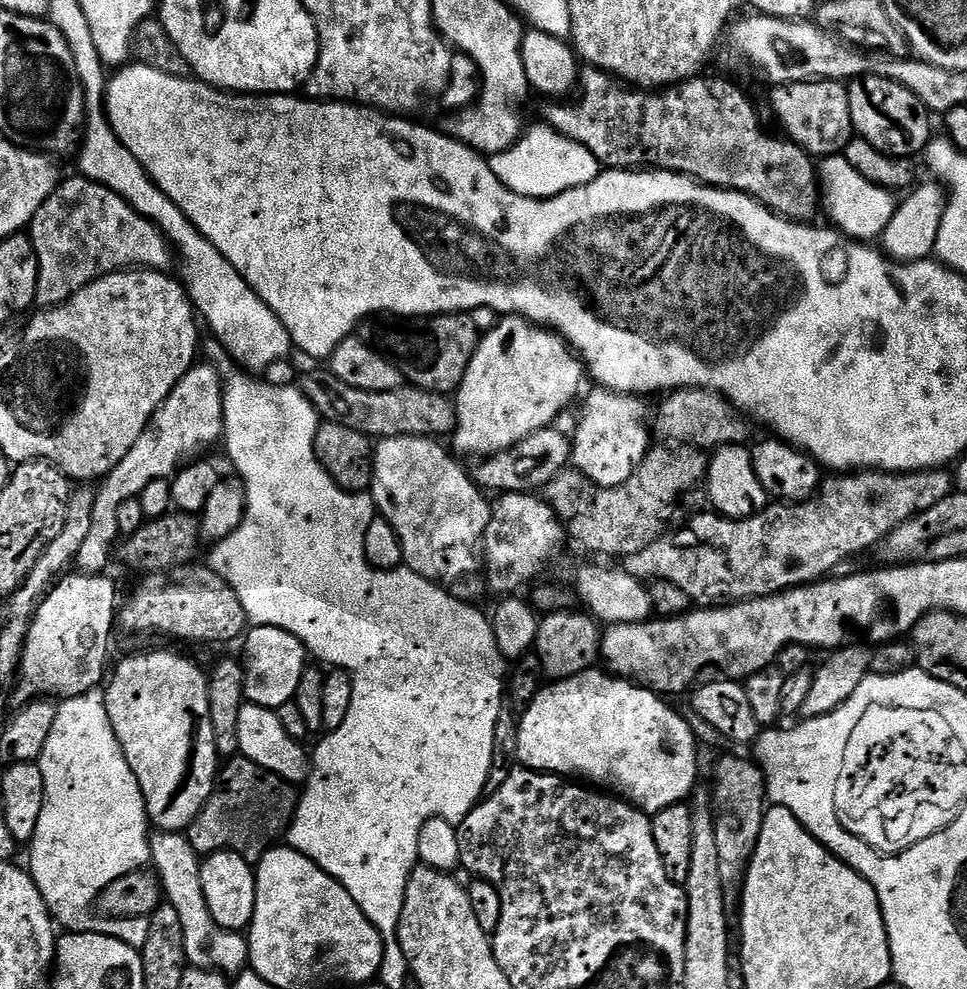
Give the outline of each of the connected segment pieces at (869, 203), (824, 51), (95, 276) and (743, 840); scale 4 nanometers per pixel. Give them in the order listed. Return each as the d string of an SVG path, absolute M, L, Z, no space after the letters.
M843 154L826 156L818 164L818 183L822 189L822 208L833 225L845 236L861 242L872 242L883 237L890 218L894 218L898 200L889 189L880 188L874 182L862 178L854 166L850 166Z
M763 14L751 15L737 24L735 21L727 29L726 41L729 50L738 59L753 64L762 75L768 76L769 85L803 84L805 80L851 82L869 71L869 57L863 51L841 42L815 22L783 20L781 16Z
M73 174L69 180L61 179L57 183L55 192L50 194L50 198L46 198L46 202L32 219L30 235L40 263L36 304L44 310L63 304L87 284L93 284L112 272L164 270L169 267L167 264L171 262L172 256L174 257L172 244L154 221L138 214L138 210L134 210L122 197L114 194L114 190L79 174Z
M724 756L716 764L716 785L710 791L710 803L716 818L718 858L722 866L722 882L725 889L739 889L746 865L752 859L758 838L762 834L762 822L766 811L766 785L760 765L740 756Z

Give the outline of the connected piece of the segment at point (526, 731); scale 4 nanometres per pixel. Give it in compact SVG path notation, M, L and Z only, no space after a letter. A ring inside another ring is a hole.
M589 670L577 676L571 676L568 680L555 681L551 686L541 687L538 695L523 709L524 716L522 712L519 717L517 761L523 767L532 769L533 772L543 772L565 778L579 778L597 789L607 790L620 798L627 798L641 812L649 814L661 812L670 806L687 801L689 799L687 796L693 795L692 787L696 784L696 736L692 733L691 726L667 703L671 704L663 695L654 693L648 688L641 688L639 684L634 684L630 680L613 678L603 670Z

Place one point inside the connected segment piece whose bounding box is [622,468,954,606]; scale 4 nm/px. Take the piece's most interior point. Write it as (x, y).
(718, 561)

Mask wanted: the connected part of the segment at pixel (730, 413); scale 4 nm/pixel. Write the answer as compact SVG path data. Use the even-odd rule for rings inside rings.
M682 388L671 394L665 395L660 404L660 409L655 409L656 432L660 435L661 441L673 446L686 444L701 450L715 450L727 444L747 445L753 439L752 428L749 417L741 412L735 404L732 404L719 392L712 391L711 388Z

